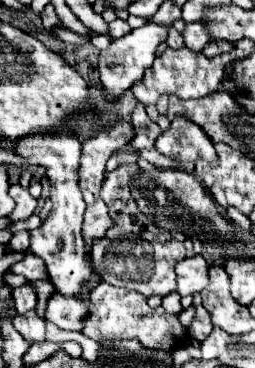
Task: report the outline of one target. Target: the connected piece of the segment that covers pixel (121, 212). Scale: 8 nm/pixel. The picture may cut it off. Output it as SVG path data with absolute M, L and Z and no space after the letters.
M124 164L110 172L102 184L102 200L108 206L114 226L106 230L102 238L92 240L92 264L102 280L110 282L112 286L124 286L142 292L144 296L166 296L176 286L174 264L186 258L186 236L180 230L158 228L152 218L140 212L128 186L128 178L134 172L138 172L136 164Z

